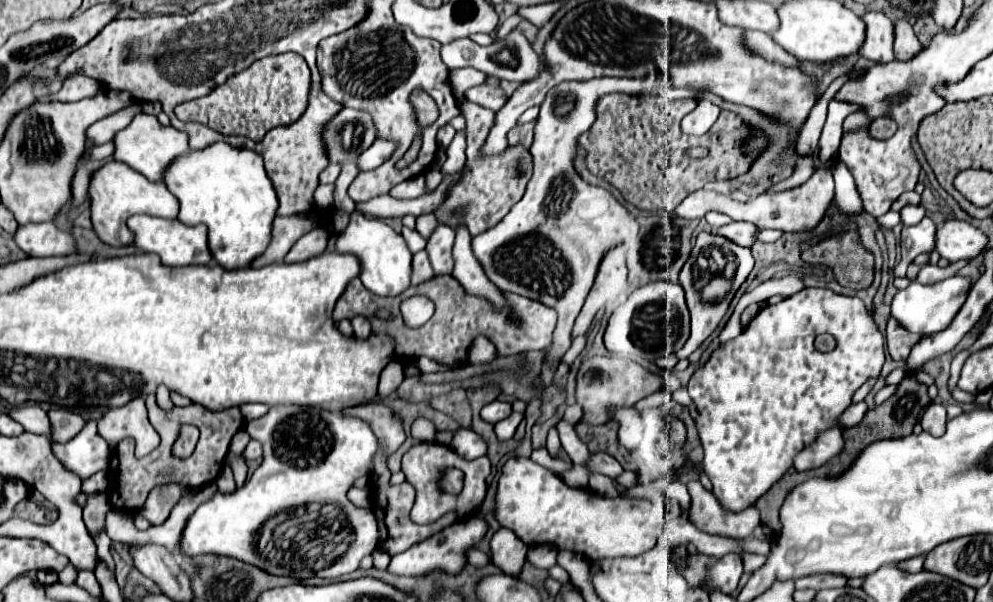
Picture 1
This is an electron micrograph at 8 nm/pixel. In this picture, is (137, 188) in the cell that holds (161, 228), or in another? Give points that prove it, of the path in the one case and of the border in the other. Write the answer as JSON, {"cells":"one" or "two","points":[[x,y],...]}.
{"cells":"two","points":[[133,244],[133,234],[129,231],[126,222],[134,214],[147,214],[155,217],[164,217],[165,219],[177,218]]}

